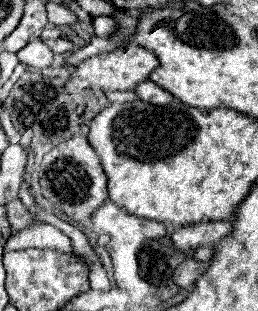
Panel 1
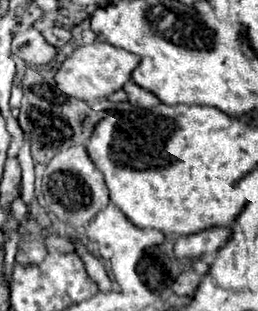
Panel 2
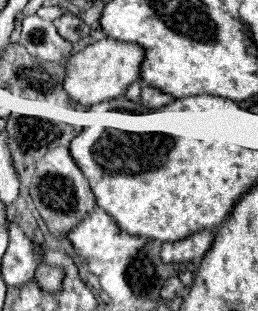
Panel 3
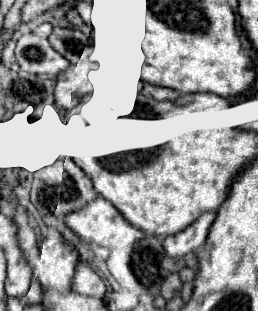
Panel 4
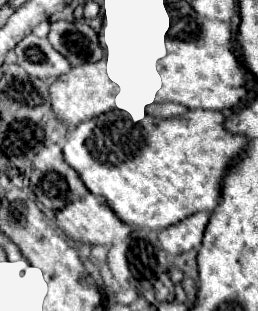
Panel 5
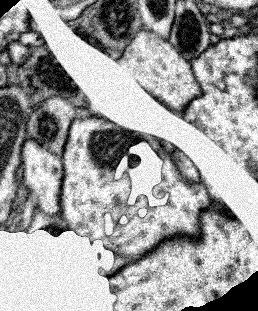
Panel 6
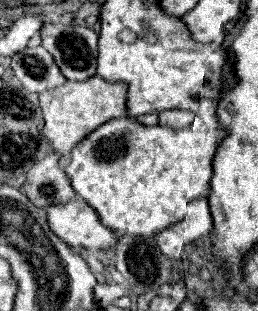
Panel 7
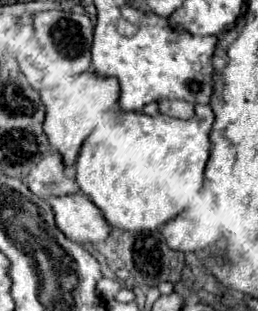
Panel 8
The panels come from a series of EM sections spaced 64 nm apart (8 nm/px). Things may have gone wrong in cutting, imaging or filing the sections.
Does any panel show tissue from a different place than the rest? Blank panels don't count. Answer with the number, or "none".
none

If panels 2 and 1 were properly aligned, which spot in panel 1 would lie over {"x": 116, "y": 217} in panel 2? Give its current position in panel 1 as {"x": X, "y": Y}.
{"x": 112, "y": 209}

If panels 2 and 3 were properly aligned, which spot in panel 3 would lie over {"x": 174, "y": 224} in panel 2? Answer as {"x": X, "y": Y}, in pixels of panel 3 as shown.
{"x": 164, "y": 232}

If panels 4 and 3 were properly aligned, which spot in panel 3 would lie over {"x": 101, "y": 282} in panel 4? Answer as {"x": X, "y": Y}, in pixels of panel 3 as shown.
{"x": 95, "y": 299}

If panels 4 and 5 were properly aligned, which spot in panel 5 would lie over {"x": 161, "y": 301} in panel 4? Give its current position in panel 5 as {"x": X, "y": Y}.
{"x": 157, "y": 297}

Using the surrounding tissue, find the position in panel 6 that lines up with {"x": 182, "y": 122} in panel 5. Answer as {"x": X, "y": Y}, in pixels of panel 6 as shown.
{"x": 183, "y": 180}

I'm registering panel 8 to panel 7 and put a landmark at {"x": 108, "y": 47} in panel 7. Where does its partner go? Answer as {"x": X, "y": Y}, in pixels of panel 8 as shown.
{"x": 106, "y": 36}

